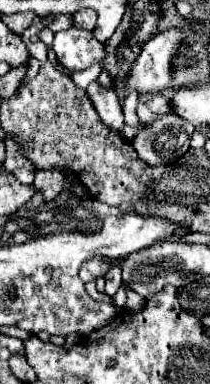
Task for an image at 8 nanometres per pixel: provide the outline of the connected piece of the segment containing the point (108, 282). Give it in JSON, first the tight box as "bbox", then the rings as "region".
{"bbox":[105,266,121,296],"region":[[[113,266],[107,274],[105,274],[105,294],[113,296],[121,286],[121,268]]]}

